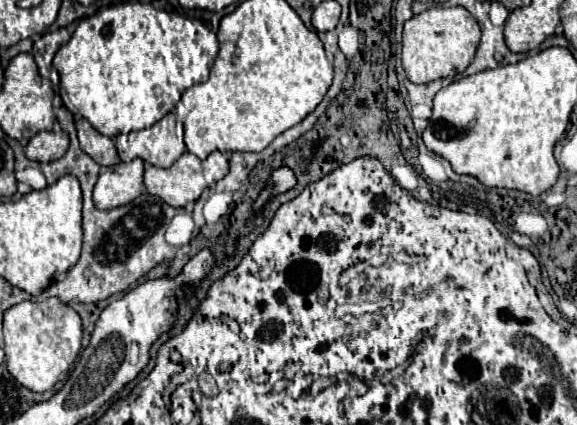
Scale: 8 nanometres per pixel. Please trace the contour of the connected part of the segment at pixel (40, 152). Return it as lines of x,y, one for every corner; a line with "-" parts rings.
38,132
26,146
26,156
36,162
52,162
66,154
68,134
66,132

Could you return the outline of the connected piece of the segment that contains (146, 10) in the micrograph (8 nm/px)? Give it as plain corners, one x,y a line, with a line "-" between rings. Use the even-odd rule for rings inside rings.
115,3
109,5
106,8
96,12
94,16
88,16
88,18
82,18
70,38
68,44
64,44
58,52
56,52
56,58
54,58
54,66
60,74
59,95
62,99
63,105
76,117
84,118
104,136
118,136
118,134
128,134
132,130
144,130
144,128
150,128
154,126
160,118
164,118
168,112
174,110
176,102
180,100
182,92
194,84
200,84
204,80
208,80
208,72
214,64
214,58
218,54
218,40
216,40
216,34
210,30
207,25
198,19
184,18
184,16
178,16
174,12
166,12
166,10
156,10
152,4
128,4

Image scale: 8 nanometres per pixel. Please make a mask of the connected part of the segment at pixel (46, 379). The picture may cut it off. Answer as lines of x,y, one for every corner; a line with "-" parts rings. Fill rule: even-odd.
58,298
44,302
20,302
4,312
5,362
8,372
28,390
46,392
70,370
80,354
82,320
74,308
62,304

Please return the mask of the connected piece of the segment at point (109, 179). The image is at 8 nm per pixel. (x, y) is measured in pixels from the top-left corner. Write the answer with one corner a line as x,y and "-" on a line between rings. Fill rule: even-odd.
140,158
106,168
94,186
94,204
98,210
110,210
132,202
142,194
144,162

